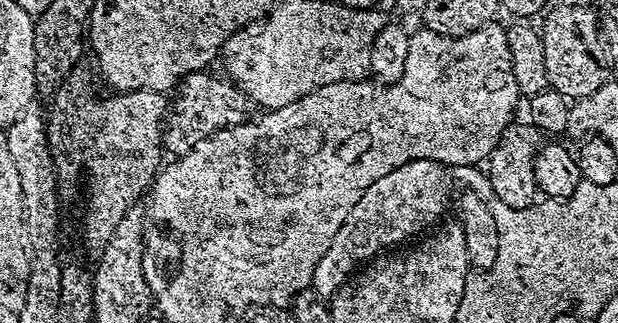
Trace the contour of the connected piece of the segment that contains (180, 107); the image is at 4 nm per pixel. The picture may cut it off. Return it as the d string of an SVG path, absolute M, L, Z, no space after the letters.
M192 71L176 84L171 95L169 112L162 130L162 150L170 156L181 158L194 148L199 141L220 131L223 126L237 116L244 116L245 97L227 79L213 76L209 71Z

